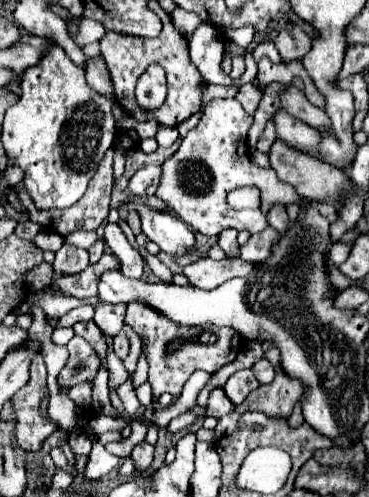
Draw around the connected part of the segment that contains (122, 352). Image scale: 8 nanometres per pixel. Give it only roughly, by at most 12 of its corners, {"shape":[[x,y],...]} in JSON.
{"shape":[[124,330],[114,338],[114,352],[126,358],[130,352]]}

